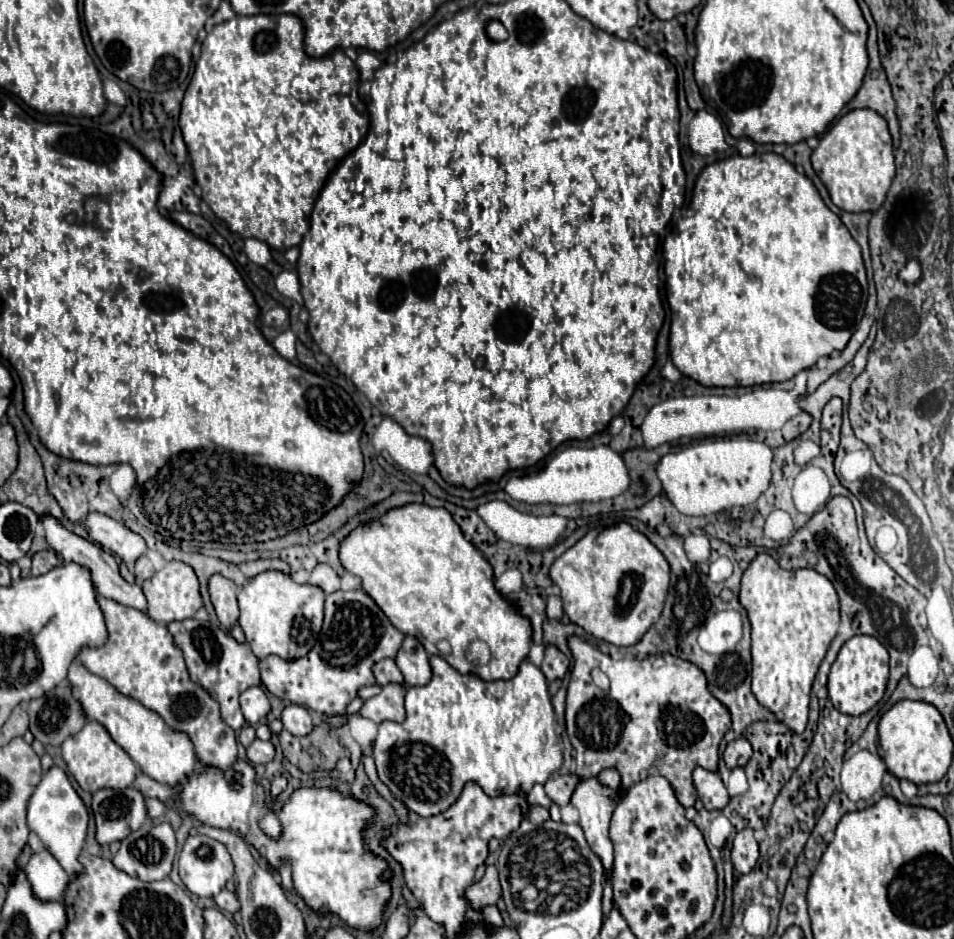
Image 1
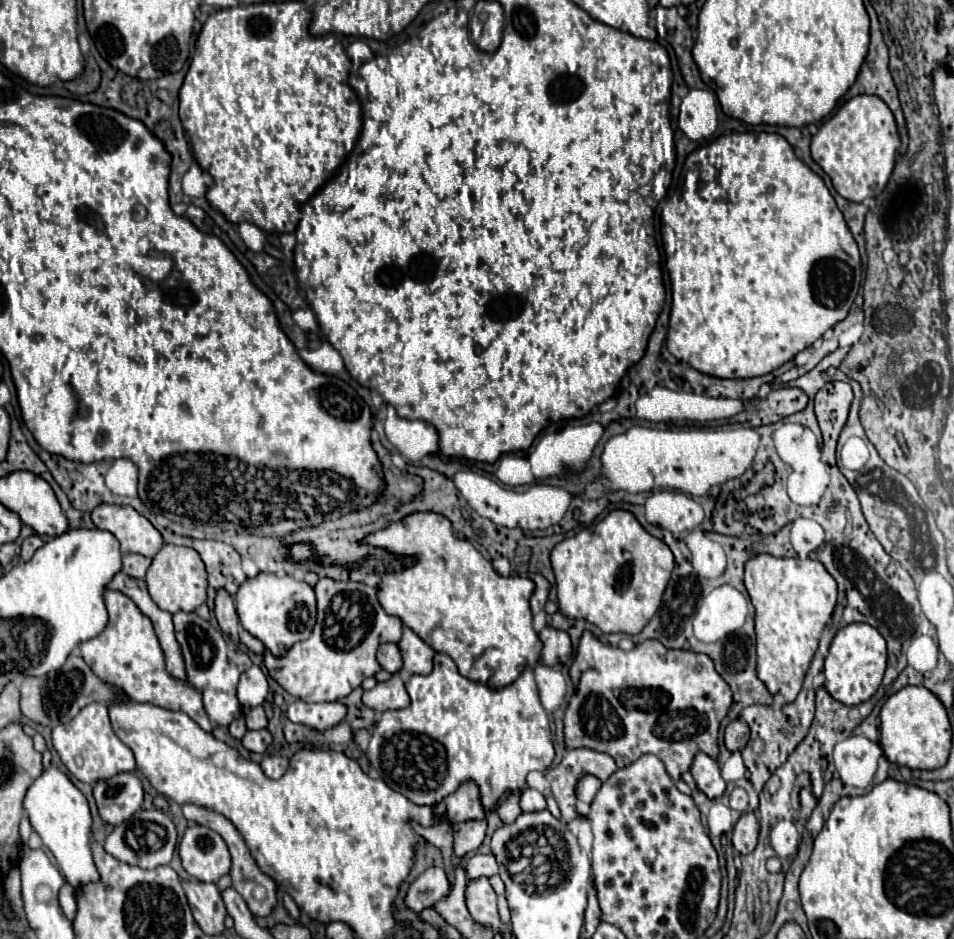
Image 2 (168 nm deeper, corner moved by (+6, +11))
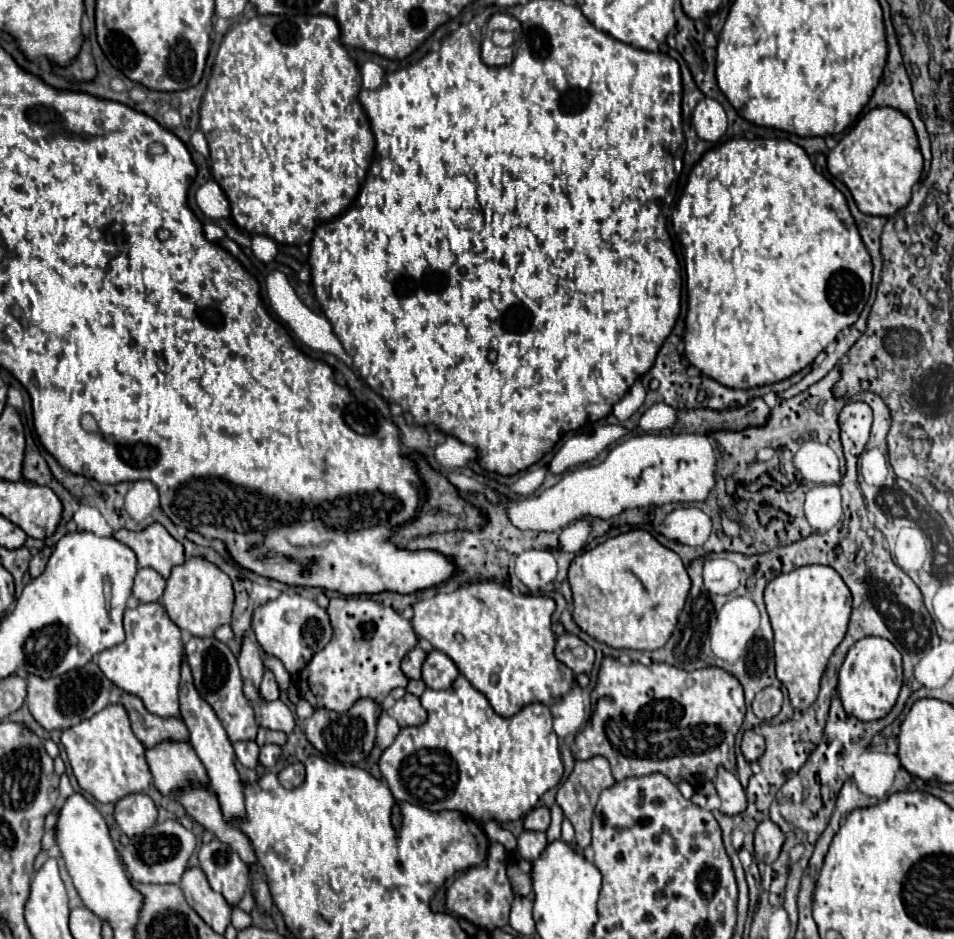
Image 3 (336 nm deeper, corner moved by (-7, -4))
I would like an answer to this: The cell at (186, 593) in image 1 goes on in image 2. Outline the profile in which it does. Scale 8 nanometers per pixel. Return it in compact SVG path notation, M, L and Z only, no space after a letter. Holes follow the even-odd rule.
M163 545L161 551L153 557L151 567L147 569L145 583L151 599L169 613L177 611L195 611L207 599L207 577L205 565L195 549L179 545Z

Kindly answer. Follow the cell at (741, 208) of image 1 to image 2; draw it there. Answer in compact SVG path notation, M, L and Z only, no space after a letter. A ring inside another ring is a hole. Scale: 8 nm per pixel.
M733 133L723 135L717 141L707 143L701 149L695 149L683 167L679 185L671 197L663 201L661 207L661 241L665 249L665 265L671 279L671 319L667 333L667 349L679 359L691 365L693 369L715 375L721 379L745 379L767 375L783 363L791 361L799 351L813 345L827 329L843 321L855 301L855 295L861 285L861 259L857 243L837 209L835 199L825 187L823 179L813 173L801 159L795 157L793 147L777 133Z

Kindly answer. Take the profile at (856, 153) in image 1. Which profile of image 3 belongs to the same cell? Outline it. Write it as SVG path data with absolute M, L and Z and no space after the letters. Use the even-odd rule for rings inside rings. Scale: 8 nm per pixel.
M874 108L854 124L828 154L828 172L844 182L864 214L894 216L910 202L912 186L922 176L924 158L908 116L896 108Z

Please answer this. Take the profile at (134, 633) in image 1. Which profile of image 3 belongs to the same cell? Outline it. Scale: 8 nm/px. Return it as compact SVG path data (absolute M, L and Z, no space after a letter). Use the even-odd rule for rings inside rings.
M146 602L124 612L126 640L96 656L104 676L118 688L138 696L144 706L156 716L180 716L178 682L184 654L182 630L170 620L160 602Z

